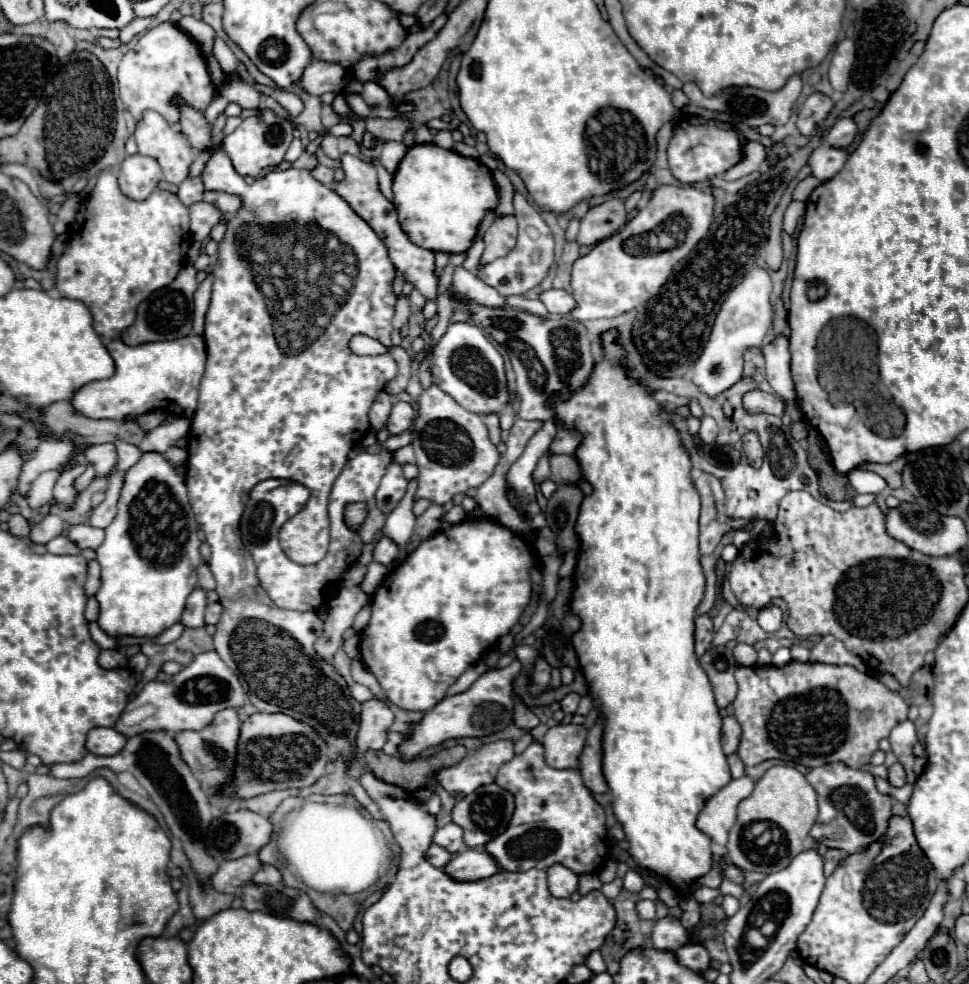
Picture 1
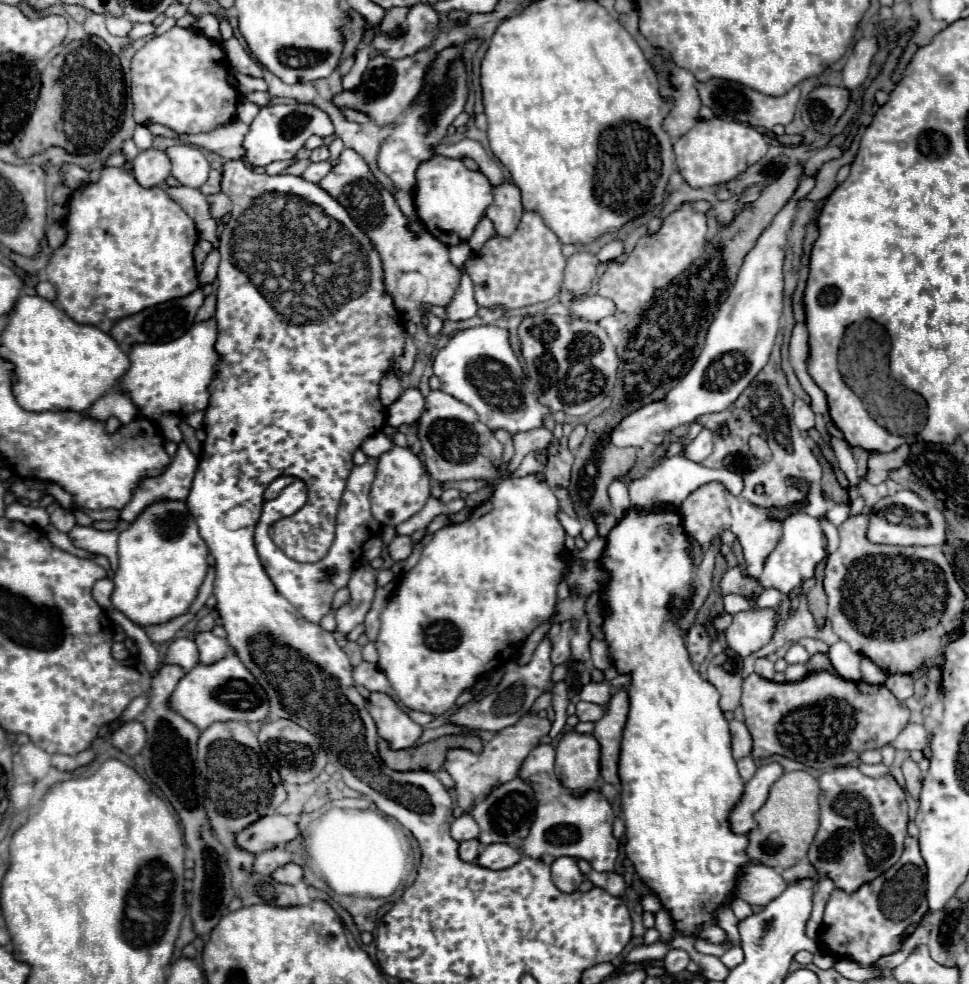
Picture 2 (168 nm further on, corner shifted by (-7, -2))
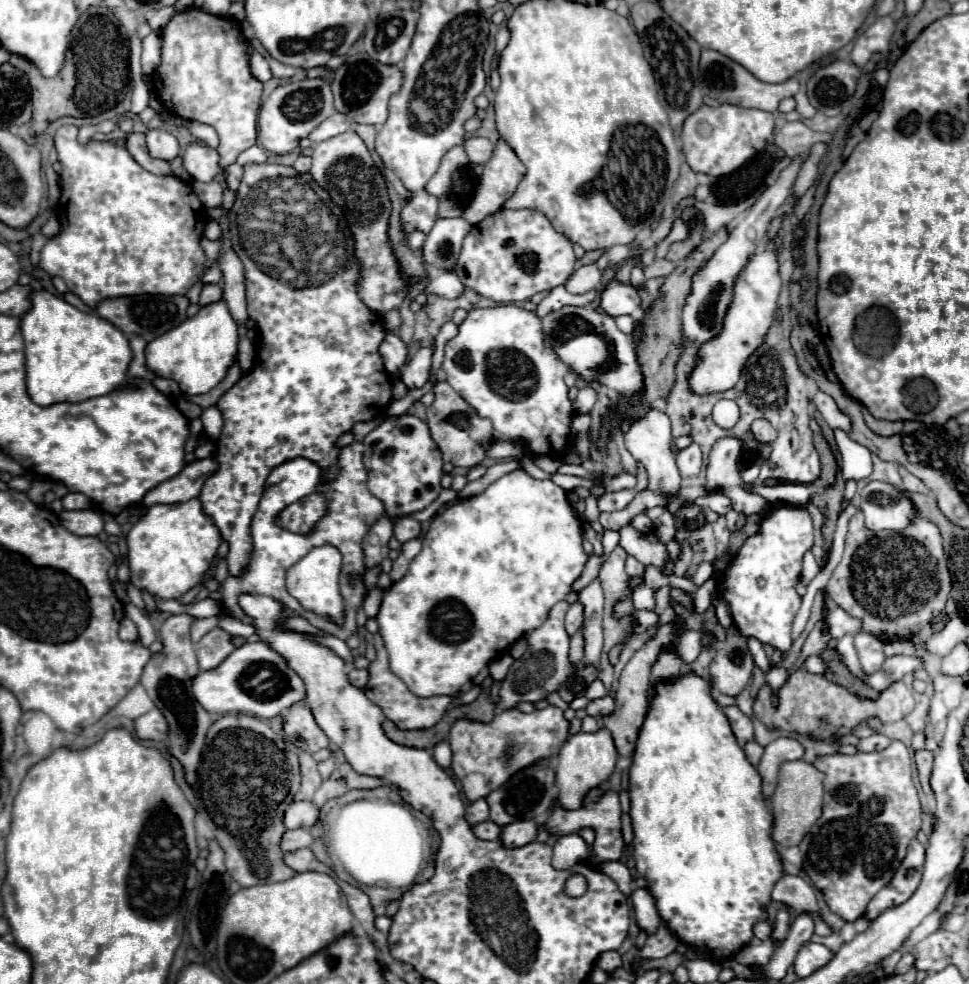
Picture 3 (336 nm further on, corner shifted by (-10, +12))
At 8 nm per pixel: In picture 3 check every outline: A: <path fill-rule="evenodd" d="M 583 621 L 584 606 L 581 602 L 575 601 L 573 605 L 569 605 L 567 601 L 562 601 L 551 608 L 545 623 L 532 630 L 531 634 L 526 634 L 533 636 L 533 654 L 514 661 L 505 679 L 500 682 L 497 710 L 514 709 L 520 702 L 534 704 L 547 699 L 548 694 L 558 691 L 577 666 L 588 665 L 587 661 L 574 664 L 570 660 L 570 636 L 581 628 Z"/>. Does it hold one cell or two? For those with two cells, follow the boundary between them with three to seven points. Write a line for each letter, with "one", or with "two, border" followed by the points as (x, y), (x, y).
A: two, border (570, 605), (563, 618), (564, 629), (569, 637)

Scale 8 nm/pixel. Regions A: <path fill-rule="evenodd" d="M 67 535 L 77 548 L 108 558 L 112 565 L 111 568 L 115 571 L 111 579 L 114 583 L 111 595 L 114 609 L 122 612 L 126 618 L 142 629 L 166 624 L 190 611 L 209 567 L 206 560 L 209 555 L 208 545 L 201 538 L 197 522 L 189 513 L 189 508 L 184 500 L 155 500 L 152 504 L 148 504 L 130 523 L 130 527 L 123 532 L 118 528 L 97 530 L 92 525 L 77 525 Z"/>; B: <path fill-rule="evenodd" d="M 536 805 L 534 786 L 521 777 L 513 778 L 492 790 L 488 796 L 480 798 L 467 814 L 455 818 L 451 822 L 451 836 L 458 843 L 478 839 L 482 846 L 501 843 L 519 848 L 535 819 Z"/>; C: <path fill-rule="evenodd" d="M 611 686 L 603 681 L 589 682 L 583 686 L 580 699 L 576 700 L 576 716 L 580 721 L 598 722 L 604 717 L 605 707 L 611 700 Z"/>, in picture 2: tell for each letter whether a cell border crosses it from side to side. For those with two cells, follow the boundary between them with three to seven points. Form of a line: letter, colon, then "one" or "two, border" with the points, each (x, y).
A: two, border (120, 531), (116, 541), (118, 560), (114, 570)
B: two, border (468, 812), (479, 827), (477, 838)
C: two, border (578, 700), (591, 701), (605, 706)

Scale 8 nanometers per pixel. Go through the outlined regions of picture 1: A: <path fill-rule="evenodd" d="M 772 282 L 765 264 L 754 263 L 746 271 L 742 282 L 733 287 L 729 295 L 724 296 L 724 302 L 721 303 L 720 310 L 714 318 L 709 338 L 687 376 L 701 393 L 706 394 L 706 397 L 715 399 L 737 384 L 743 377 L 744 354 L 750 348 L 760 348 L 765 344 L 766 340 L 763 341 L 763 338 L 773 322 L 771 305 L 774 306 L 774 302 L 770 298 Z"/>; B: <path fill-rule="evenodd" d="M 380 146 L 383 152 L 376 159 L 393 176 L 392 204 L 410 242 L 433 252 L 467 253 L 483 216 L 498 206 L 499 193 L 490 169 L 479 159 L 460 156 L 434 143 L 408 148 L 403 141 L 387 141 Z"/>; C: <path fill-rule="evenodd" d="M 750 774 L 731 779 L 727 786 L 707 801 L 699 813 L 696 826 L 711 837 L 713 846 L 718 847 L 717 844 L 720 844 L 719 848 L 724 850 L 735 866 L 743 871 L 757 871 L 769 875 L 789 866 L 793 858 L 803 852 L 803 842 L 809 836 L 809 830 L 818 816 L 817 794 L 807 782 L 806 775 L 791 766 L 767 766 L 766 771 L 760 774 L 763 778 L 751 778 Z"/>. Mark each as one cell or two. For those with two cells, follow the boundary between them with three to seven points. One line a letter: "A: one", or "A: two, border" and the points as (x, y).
A: one
B: two, border (408, 148), (400, 160), (394, 175)
C: two, border (756, 778), (752, 791), (737, 806), (736, 820), (728, 830), (726, 844), (722, 849)

